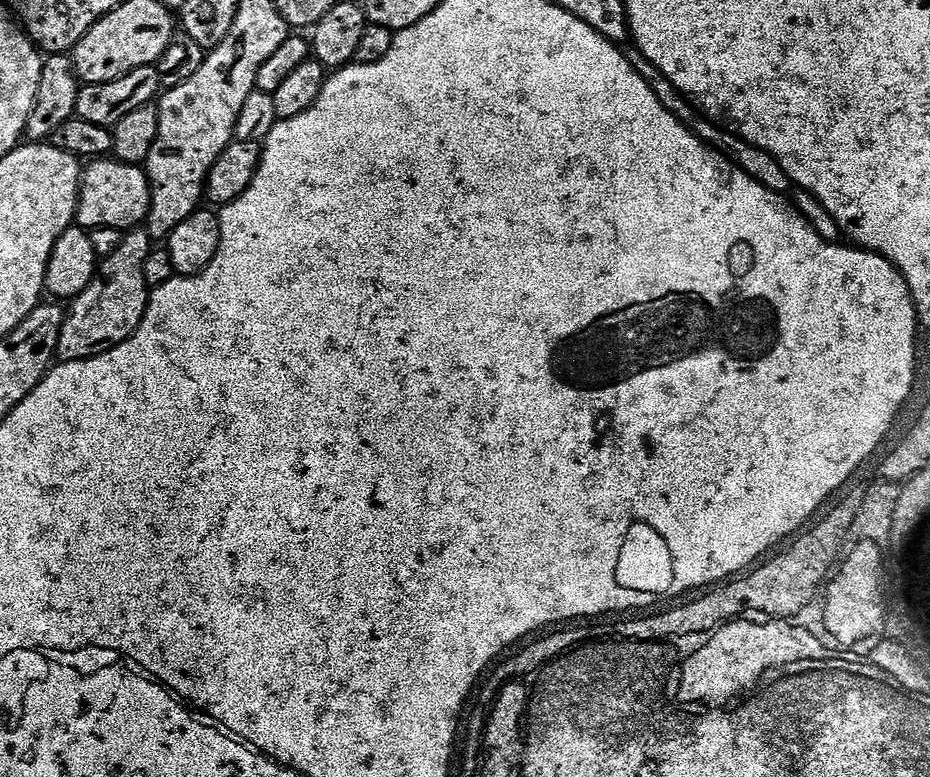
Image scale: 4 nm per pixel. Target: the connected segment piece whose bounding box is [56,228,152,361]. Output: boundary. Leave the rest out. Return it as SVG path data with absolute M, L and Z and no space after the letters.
M131 229L120 244L97 265L97 273L82 294L71 301L56 346L61 361L84 361L109 352L132 336L145 316L150 289L143 277L143 263L152 251L147 229Z

